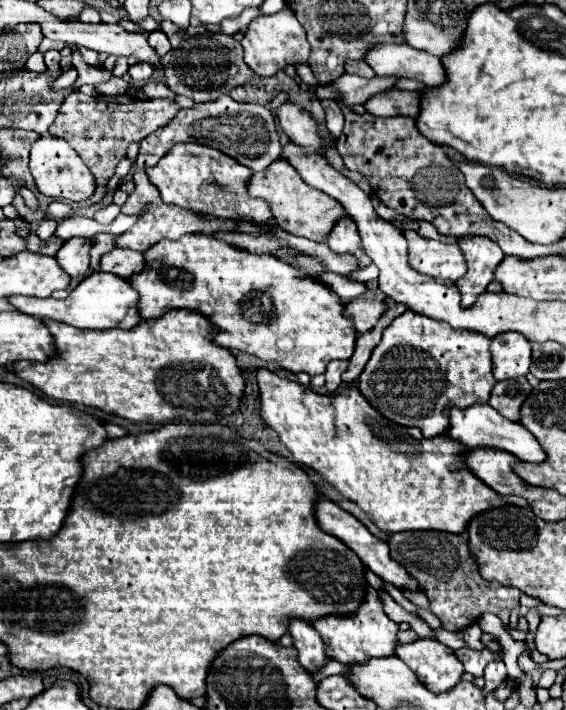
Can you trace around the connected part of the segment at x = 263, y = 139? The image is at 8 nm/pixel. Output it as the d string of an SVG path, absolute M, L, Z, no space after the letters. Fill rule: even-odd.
M217 97L217 101L207 101L207 103L195 103L191 109L181 109L173 121L169 121L165 127L157 129L149 137L139 141L139 155L135 169L145 171L177 143L199 143L207 147L215 147L221 153L231 155L237 159L241 165L249 167L251 171L263 171L267 165L271 165L275 159L281 155L281 143L279 143L279 133L275 127L275 117L269 111L269 107L257 105L257 103L239 103L231 97Z

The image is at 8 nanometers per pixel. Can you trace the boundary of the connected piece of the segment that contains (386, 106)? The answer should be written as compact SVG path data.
M389 89L389 91L369 97L363 103L363 107L367 113L371 113L375 117L393 117L393 115L417 117L417 103L419 103L417 91L411 93L411 91Z

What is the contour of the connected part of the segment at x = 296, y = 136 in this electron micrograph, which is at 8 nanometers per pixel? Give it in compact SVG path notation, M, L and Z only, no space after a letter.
M285 101L283 105L277 107L275 111L281 129L289 135L289 139L297 145L303 145L311 151L321 151L323 149L323 139L317 131L317 123L313 121L313 117L309 117L309 113L305 109L301 109L299 105Z

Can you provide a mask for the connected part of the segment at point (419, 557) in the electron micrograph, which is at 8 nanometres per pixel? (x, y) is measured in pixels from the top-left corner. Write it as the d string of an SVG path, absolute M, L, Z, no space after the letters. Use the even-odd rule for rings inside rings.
M403 531L389 537L389 547L395 559L399 559L407 573L413 575L421 591L429 597L431 613L437 615L447 631L463 631L473 625L485 611L499 613L501 609L519 607L519 589L499 583L483 581L477 573L475 559L469 555L467 533L443 533L443 531Z

